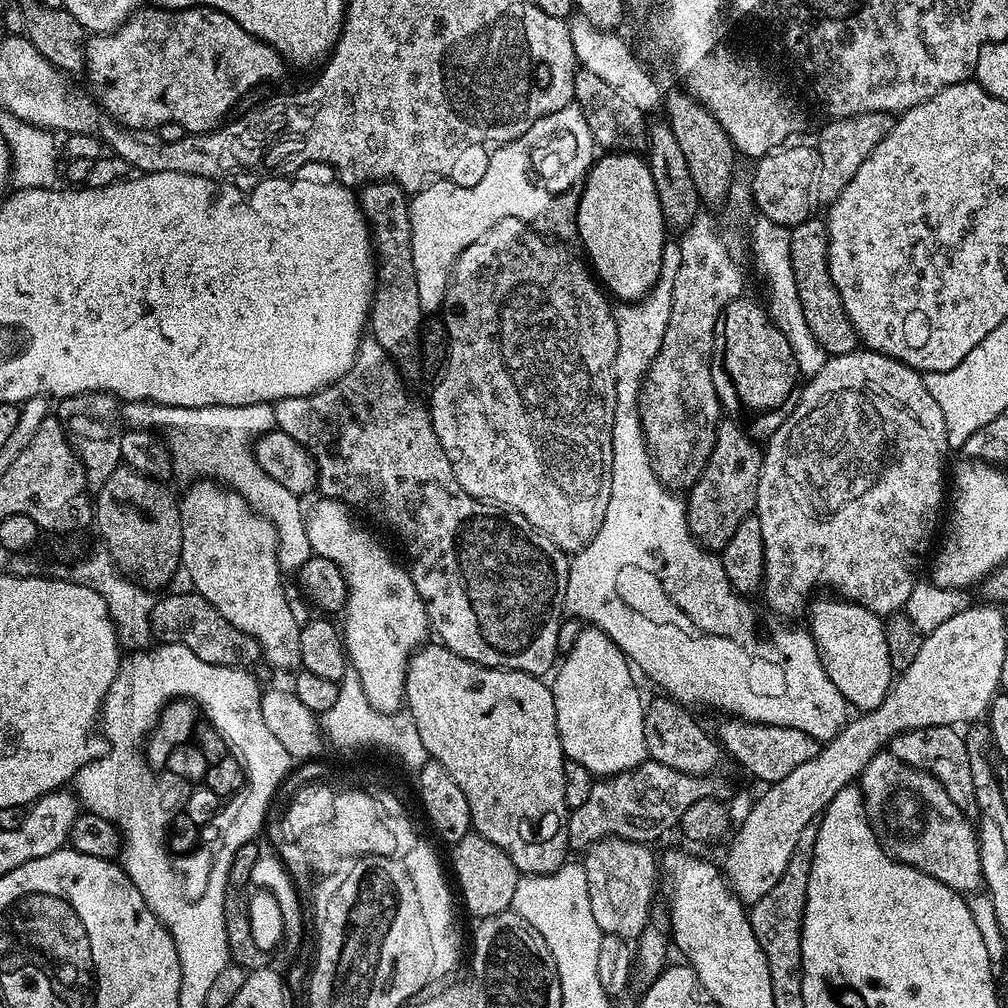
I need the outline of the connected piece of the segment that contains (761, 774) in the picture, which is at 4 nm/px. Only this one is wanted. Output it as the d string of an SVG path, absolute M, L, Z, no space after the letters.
M739 718L725 719L725 724L720 728L719 743L723 751L728 752L752 776L764 780L765 785L778 782L791 774L802 762L815 760L822 744L810 734L802 730L794 730L790 726L774 726L773 724L754 724L751 720Z

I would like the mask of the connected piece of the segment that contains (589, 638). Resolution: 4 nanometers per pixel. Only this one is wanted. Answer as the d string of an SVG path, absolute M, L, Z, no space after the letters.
M581 627L570 645L568 657L565 660L563 657L555 669L556 681L550 684L565 757L582 762L596 778L613 776L638 766L649 759L649 754L644 737L646 704L643 699L640 701L640 692L632 677L633 665L600 628Z

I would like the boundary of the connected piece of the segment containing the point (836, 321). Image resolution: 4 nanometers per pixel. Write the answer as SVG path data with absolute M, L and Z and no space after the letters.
M811 218L791 229L792 268L796 272L798 298L802 302L802 314L810 326L810 334L828 356L841 356L857 351L858 337L846 310L842 298L830 278L828 269L828 226L823 219Z

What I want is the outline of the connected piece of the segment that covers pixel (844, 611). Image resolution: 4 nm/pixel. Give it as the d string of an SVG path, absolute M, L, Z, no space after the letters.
M843 598L828 599L832 600L817 599L811 605L810 635L816 641L820 661L826 674L830 674L830 682L838 686L842 698L853 709L867 710L882 706L894 683L890 650L886 648L884 620L877 612L866 610L866 606L861 604Z

